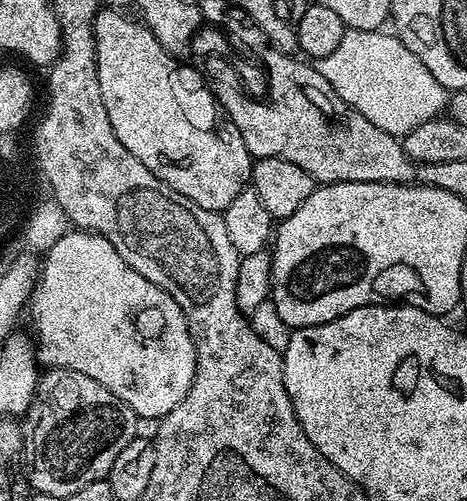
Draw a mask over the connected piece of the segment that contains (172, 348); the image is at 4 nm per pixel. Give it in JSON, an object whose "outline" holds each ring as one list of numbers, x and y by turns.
{"outline":[[69,230,52,248,46,250,41,260,39,279,36,280,35,288,31,291,29,312,30,310,31,324,35,327,33,340,37,345,37,359,40,365,46,366,48,369,77,370,77,374,85,374,85,378,93,378,93,382,101,382,101,386,105,386,121,402,128,404,135,411,136,417,143,419,144,416,145,419,152,420,152,422,169,414,169,410,173,410,173,406,177,406,177,402,181,402,181,398,185,398,195,373,195,343,187,329,185,314,181,310,181,306,177,306,177,302,173,302,173,298,164,288,149,282,149,278,141,278,141,274,137,274,137,270,133,270,133,266,129,266,129,262,125,262,125,258,121,258,121,254,117,254,117,250,113,250,111,243,98,236,96,232]]}

